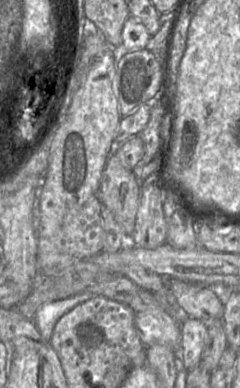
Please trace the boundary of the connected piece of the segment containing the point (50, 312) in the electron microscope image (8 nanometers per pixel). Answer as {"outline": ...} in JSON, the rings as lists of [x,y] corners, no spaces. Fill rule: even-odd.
{"outline":[[[81,292],[66,299],[55,300],[41,305],[35,312],[32,320],[42,338],[49,342],[58,320],[74,307],[94,296],[91,292]]]}

